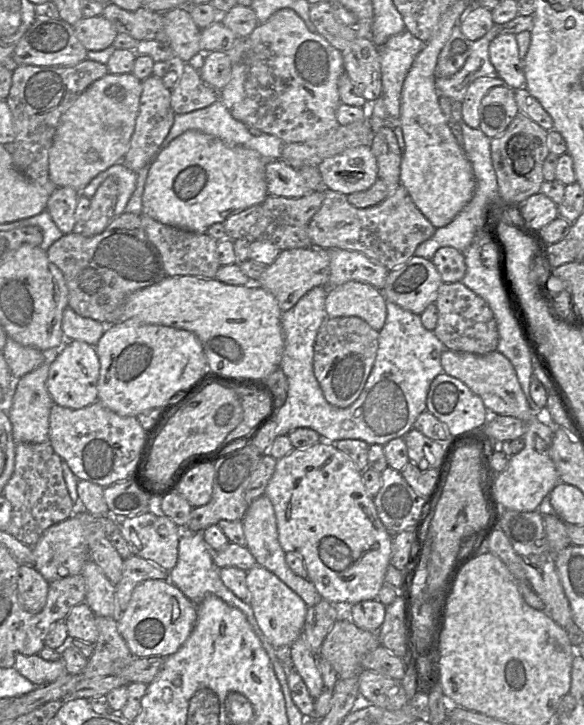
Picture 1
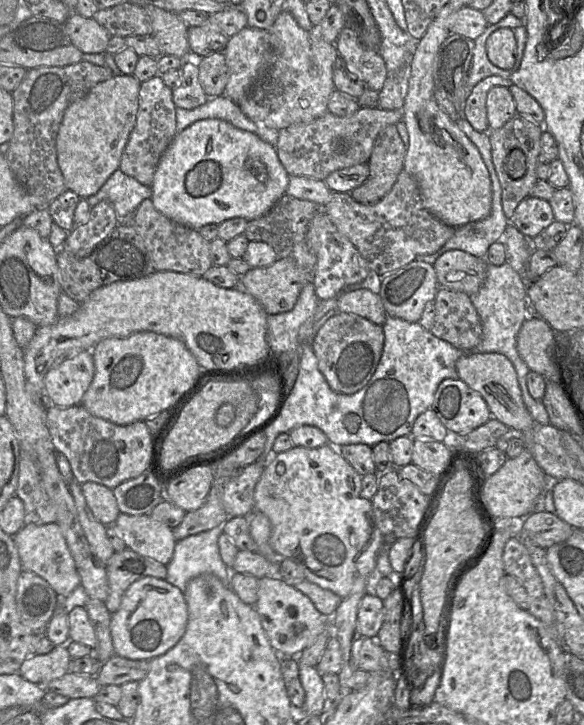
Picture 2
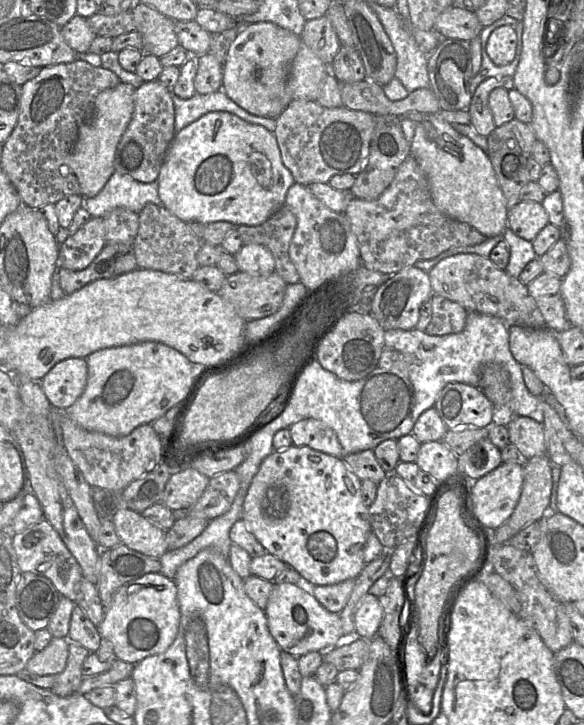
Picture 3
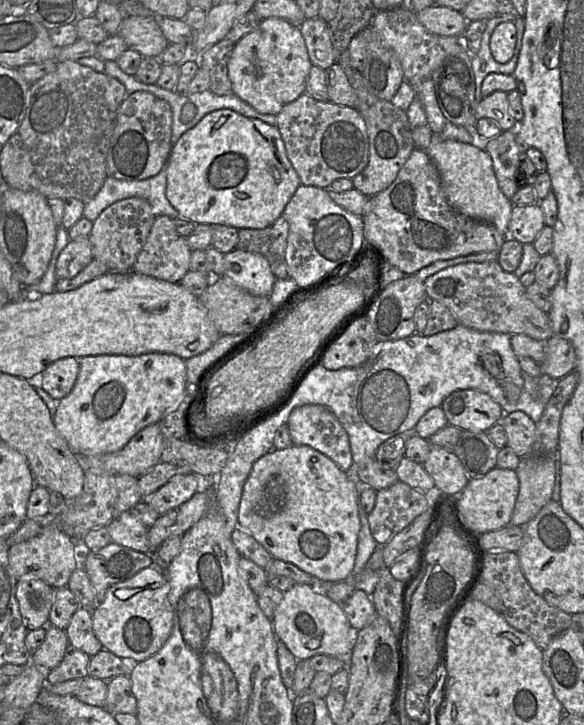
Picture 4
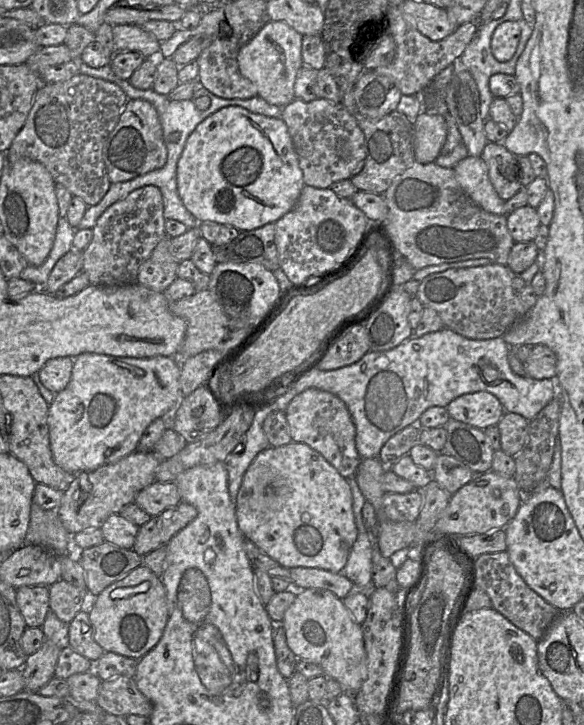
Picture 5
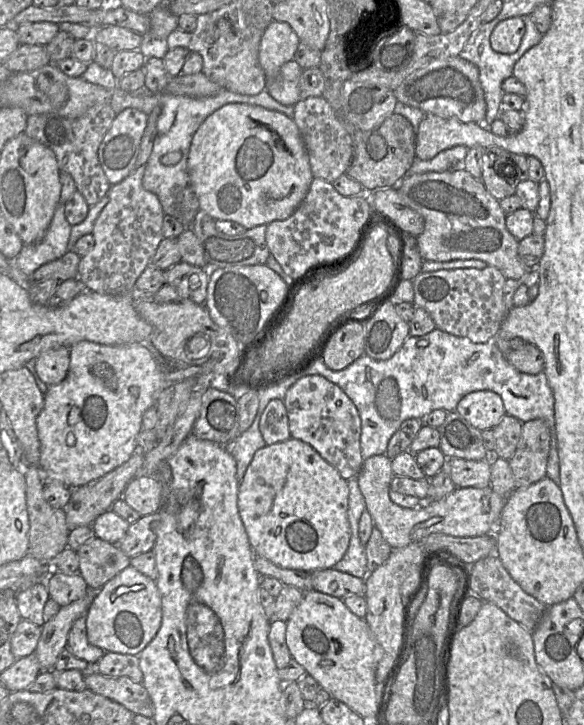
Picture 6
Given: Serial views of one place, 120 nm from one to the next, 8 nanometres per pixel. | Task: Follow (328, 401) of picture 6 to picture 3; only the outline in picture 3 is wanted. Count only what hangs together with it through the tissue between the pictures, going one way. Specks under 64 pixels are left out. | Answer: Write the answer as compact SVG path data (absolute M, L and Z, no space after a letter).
M303 419L288 429L295 446L308 446L337 458L346 456L334 430L320 420Z

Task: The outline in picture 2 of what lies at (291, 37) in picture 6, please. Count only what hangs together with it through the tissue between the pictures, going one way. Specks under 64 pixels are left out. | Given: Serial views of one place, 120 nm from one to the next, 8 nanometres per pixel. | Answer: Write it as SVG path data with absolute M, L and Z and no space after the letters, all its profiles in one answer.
M246 26L231 36L223 51L228 67L224 95L239 103L271 60L271 51L271 36L264 29Z

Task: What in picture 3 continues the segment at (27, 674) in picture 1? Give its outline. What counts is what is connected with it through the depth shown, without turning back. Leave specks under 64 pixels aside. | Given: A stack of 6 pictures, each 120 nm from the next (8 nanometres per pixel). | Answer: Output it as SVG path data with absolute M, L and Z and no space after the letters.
M53 637L50 643L41 651L36 651L29 659L25 669L36 675L58 675L66 667L69 640Z

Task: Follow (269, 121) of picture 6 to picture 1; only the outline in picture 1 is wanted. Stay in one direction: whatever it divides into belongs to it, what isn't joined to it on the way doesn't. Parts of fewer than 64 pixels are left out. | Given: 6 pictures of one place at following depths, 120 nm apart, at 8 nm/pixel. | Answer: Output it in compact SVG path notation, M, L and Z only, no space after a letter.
M188 130L163 148L150 163L142 195L142 212L169 226L203 234L215 223L224 223L231 215L259 205L268 196L266 160L255 150L229 145L221 139Z

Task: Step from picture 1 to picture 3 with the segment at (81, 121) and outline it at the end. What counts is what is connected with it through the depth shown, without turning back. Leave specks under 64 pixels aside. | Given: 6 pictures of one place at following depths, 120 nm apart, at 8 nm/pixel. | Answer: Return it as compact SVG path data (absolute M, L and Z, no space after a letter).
M120 82L114 88L100 92L94 102L92 117L79 128L78 139L71 154L71 168L84 198L96 196L115 172L116 148L133 115L135 90L132 85Z

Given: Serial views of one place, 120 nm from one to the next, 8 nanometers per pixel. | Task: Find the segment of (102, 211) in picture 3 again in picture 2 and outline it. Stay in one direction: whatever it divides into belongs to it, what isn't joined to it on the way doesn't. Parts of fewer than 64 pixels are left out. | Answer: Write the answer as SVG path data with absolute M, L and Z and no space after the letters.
M118 168L100 190L86 200L91 208L103 200L108 200L112 203L119 219L131 221L141 202L150 199L151 196L150 186L140 183Z

